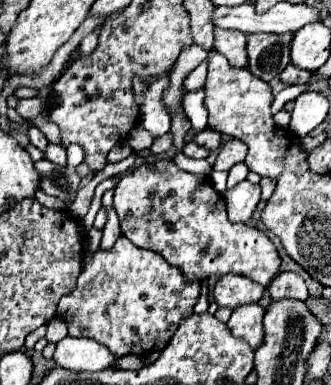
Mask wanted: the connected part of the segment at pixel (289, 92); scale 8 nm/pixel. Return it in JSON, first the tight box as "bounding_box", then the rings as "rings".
{"bounding_box":[271,85,307,115],"rings":[[[289,85],[289,87],[285,87],[277,97],[275,97],[275,101],[273,101],[273,105],[271,105],[271,111],[273,111],[273,115],[277,113],[277,111],[281,111],[283,109],[283,105],[287,103],[287,101],[291,101],[291,99],[295,99],[295,95],[299,95],[299,93],[303,93],[307,89],[307,85]]]}

